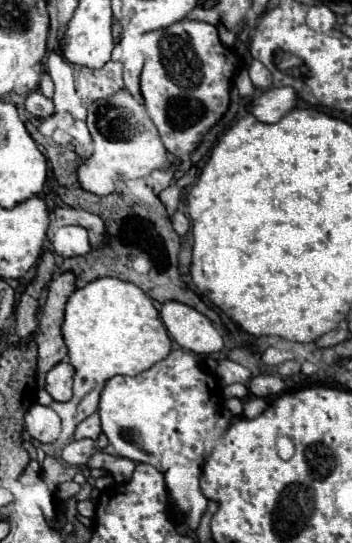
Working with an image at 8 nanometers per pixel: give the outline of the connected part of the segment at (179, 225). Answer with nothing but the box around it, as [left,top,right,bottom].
[172,211,190,235]

